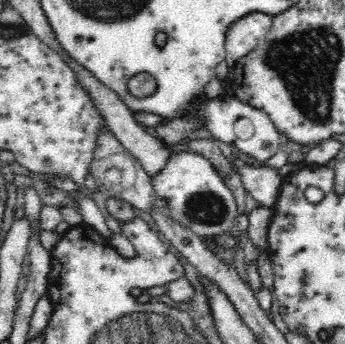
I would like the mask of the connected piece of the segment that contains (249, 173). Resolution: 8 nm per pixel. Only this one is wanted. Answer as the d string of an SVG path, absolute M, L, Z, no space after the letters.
M233 157L232 167L235 167L240 174L246 192L260 202L261 206L272 209L283 181L278 173L279 170L264 166L252 167L250 163L236 157Z

